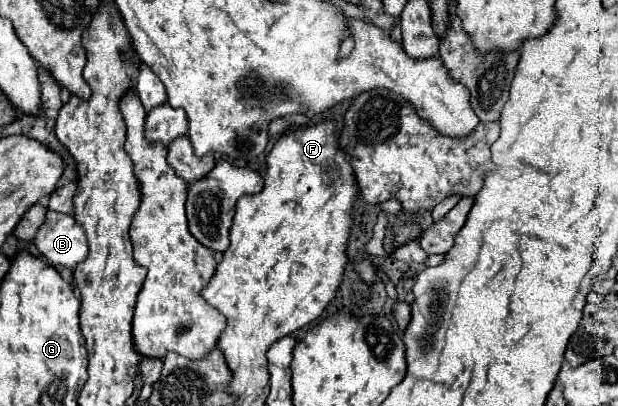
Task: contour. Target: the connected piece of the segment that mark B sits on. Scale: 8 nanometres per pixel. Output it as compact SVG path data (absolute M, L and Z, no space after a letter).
M47 211L47 221L35 235L39 253L51 265L63 265L75 269L79 261L87 257L87 235L73 215Z

